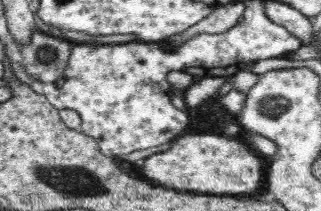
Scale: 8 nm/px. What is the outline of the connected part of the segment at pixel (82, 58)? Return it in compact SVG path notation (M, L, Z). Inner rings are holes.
M140 40L119 44L72 42L71 52L62 75L55 82L44 84L43 93L59 111L62 109L76 111L81 117L80 131L84 135L93 137L104 155L119 159L140 149L150 149L156 145L170 143L184 131L188 123L188 114L186 111L176 109L170 99L172 88L168 82L168 75L174 69L184 71L188 67L182 61L182 55L178 55L178 51L164 50L164 46L159 42Z

